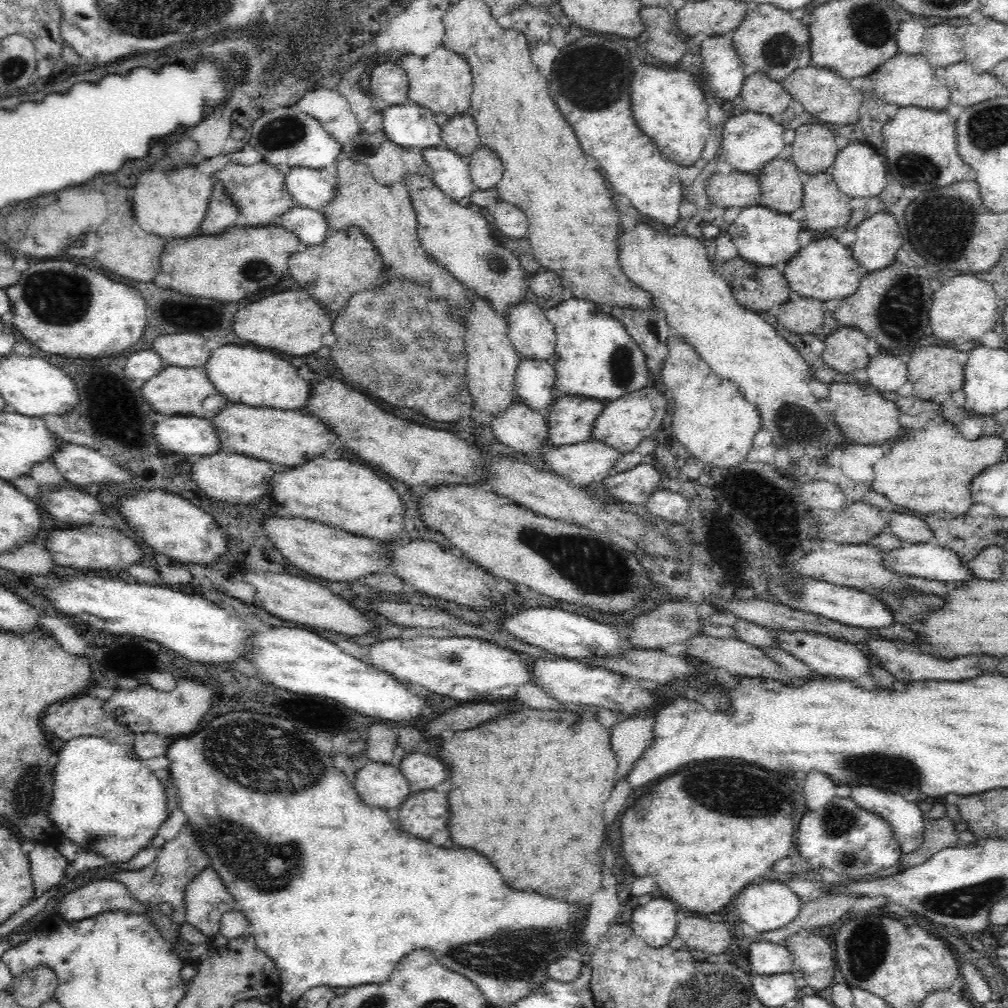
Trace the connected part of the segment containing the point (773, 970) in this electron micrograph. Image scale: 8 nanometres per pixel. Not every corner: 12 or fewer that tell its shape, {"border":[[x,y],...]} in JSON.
{"border":[[753,942],[747,968],[760,976],[791,972],[784,945]]}

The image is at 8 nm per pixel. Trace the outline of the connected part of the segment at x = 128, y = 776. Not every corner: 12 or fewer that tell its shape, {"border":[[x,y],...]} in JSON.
{"border":[[79,736],[56,762],[51,821],[126,862],[167,818],[140,758]]}

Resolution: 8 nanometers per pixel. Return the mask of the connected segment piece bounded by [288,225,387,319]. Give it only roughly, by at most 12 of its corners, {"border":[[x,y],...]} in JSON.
{"border":[[358,225],[301,247],[288,268],[332,319],[387,271]]}

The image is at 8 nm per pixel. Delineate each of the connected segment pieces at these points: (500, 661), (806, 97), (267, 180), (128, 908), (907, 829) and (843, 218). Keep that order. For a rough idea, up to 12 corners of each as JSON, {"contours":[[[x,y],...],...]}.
{"contours":[[[478,638],[385,639],[362,661],[462,702],[514,700],[534,658]],[[797,68],[780,83],[824,122],[859,120],[866,92],[832,69]],[[229,160],[215,176],[241,223],[270,225],[296,205],[281,167]],[[114,880],[90,881],[66,894],[62,921],[104,912],[147,915],[128,888]],[[850,788],[860,808],[884,818],[902,854],[923,843],[923,812],[898,793]],[[831,171],[803,183],[803,227],[828,230],[852,216]]]}

